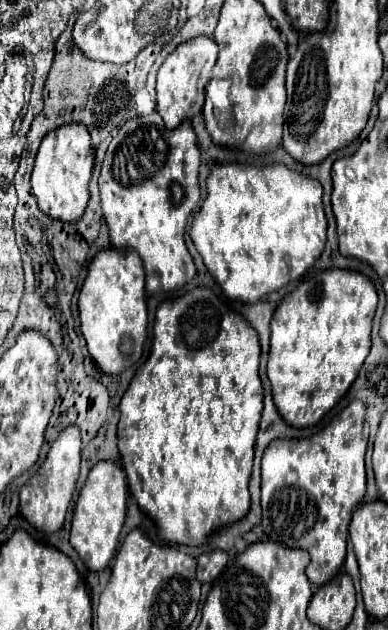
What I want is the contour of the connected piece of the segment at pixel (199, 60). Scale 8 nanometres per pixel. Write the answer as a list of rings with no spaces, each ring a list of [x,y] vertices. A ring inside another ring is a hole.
[[[200,36],[194,40],[188,40],[180,44],[160,66],[158,70],[158,82],[156,82],[156,112],[162,116],[164,124],[172,130],[182,120],[190,120],[194,114],[198,114],[204,106],[204,92],[206,84],[212,78],[212,68],[216,64],[218,46],[214,38]]]

